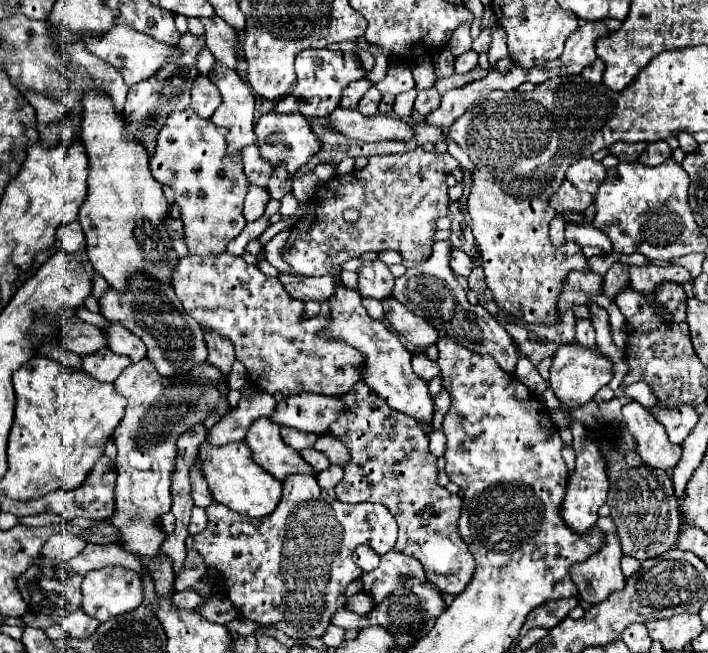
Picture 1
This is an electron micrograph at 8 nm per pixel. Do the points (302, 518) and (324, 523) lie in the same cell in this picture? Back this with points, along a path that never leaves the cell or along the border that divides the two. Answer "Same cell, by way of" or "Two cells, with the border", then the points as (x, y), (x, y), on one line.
Same cell, by way of (312, 523)

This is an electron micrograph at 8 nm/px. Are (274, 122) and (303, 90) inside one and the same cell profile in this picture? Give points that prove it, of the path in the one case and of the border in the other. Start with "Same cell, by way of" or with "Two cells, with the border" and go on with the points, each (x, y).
Two cells, with the border (275, 110), (278, 111), (278, 113), (285, 114), (298, 112), (301, 113), (304, 117), (307, 117), (310, 121)

